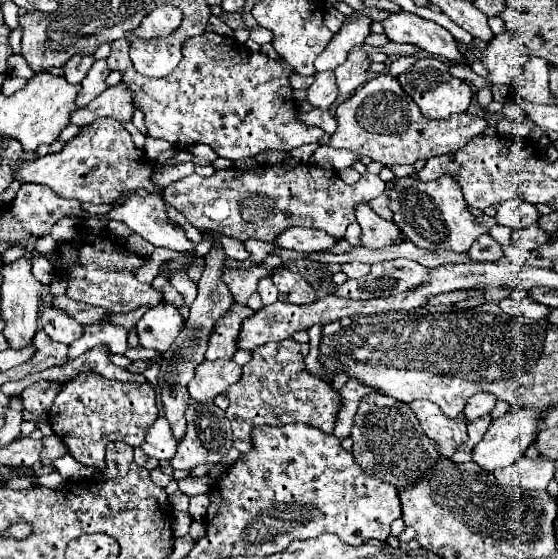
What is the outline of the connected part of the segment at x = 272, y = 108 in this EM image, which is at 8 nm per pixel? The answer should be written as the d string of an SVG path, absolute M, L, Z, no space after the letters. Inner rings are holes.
M204 32L184 40L182 44L182 60L178 68L170 76L164 78L146 78L132 68L128 56L130 42L128 38L118 38L112 42L112 52L106 62L111 70L124 70L124 84L136 96L136 104L144 112L146 136L168 140L176 148L188 148L194 144L208 144L212 150L230 160L256 156L262 150L282 150L290 152L302 144L318 142L324 136L324 130L318 126L310 126L300 122L296 116L298 106L292 96L290 74L294 72L282 58L272 60L262 52L250 52L244 44L240 44L232 36L220 36L214 32Z

